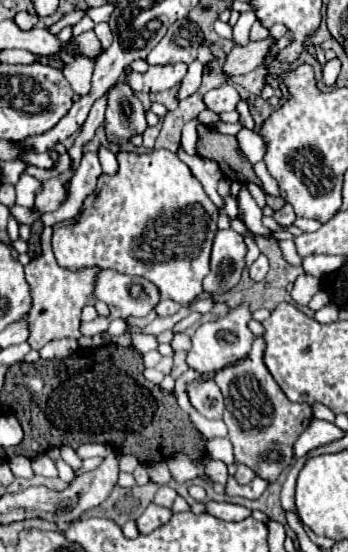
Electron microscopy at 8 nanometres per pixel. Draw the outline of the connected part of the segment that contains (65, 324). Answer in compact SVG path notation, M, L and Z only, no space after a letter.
M45 227L41 235L43 253L25 267L25 277L27 277L27 283L31 285L31 297L33 297L33 307L27 315L29 327L31 327L31 335L27 343L33 349L41 349L45 343L53 339L71 337L71 339L77 339L79 347L91 347L93 339L81 335L79 323L81 323L81 309L91 303L93 283L95 283L95 275L99 273L99 269L83 269L77 273L61 269L51 251L51 233L53 233L51 227Z

